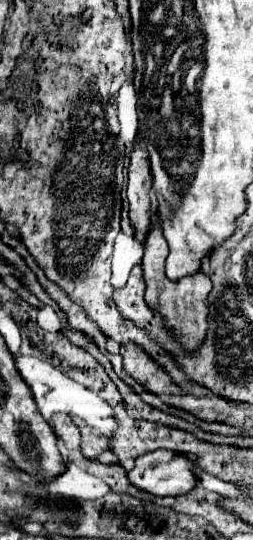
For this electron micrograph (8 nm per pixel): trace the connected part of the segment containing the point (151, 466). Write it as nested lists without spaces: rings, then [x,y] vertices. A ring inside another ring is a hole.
[[[157,449],[153,453],[135,459],[135,467],[129,471],[129,481],[153,495],[181,495],[189,493],[197,483],[197,465],[189,455]]]

